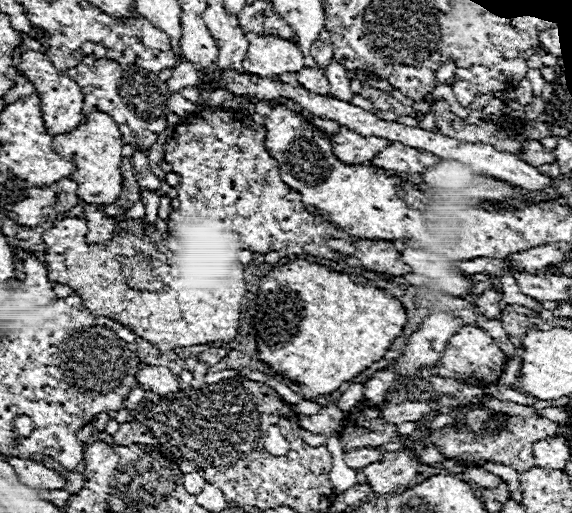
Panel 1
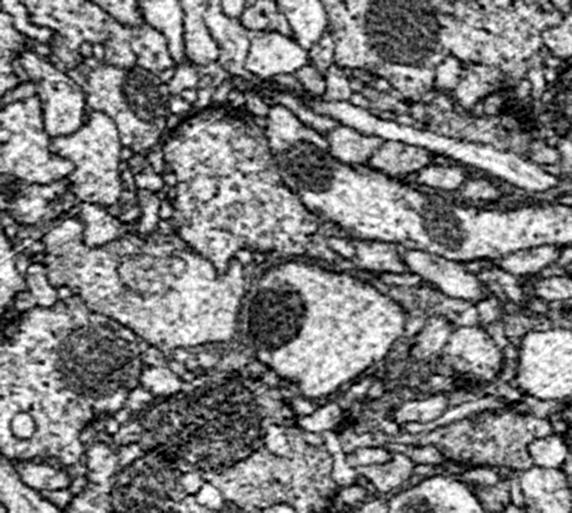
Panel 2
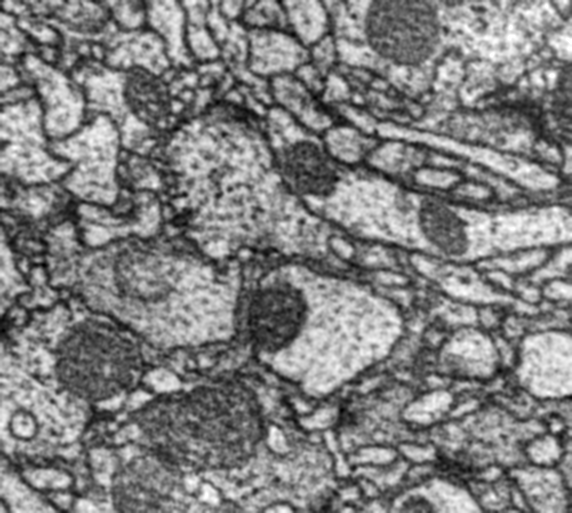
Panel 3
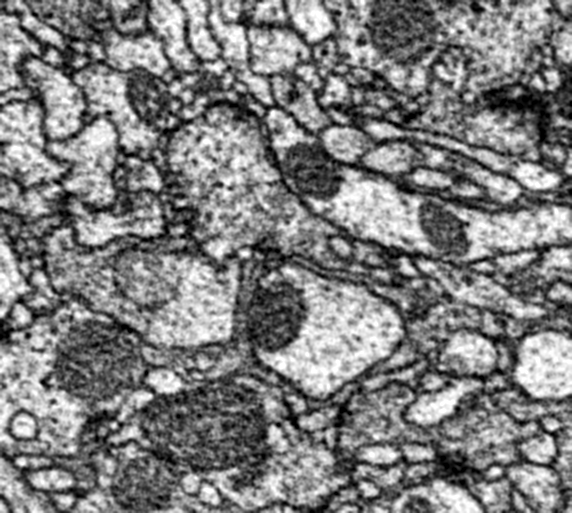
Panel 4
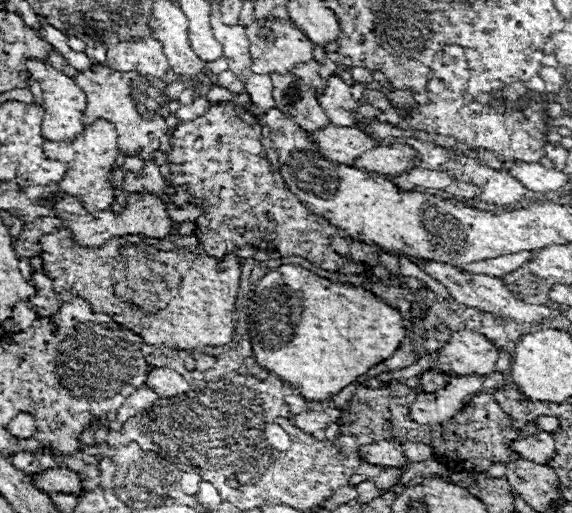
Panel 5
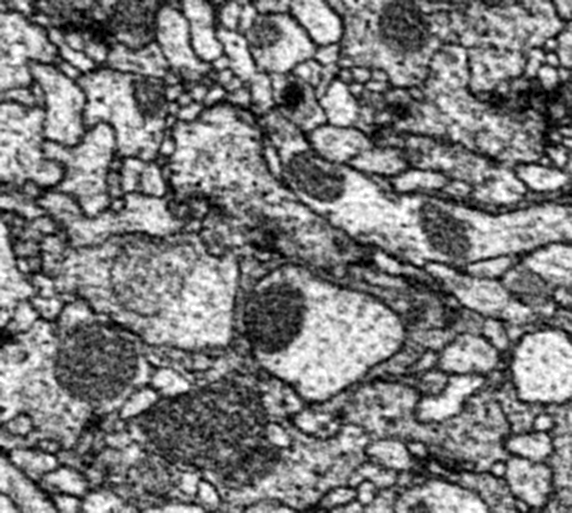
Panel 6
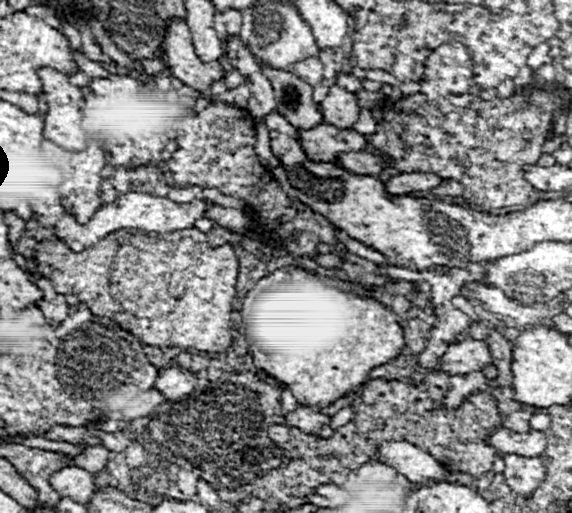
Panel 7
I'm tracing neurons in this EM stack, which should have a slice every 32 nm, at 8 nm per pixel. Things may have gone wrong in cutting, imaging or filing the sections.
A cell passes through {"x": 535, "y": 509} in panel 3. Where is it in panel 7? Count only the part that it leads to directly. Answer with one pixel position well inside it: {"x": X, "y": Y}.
{"x": 523, "y": 475}

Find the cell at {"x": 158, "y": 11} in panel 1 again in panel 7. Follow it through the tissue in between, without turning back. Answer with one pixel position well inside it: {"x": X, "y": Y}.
{"x": 178, "y": 52}

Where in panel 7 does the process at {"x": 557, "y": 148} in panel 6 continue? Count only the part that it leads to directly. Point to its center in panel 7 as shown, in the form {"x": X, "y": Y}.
{"x": 563, "y": 155}

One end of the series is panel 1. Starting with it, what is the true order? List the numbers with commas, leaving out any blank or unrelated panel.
1, 2, 3, 4, 5, 6, 7

